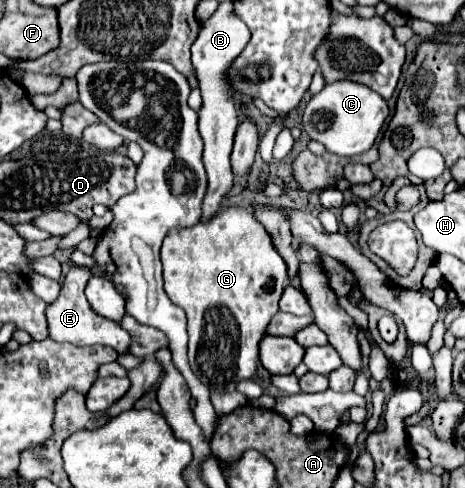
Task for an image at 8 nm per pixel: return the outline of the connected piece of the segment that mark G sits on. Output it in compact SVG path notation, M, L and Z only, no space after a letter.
M223 208L209 224L195 224L195 226L185 228L185 230L171 230L169 236L163 240L163 246L161 246L161 262L163 262L165 292L171 298L171 302L181 306L185 310L185 314L187 314L187 332L189 332L189 352L187 352L187 356L189 356L191 370L195 372L195 376L199 376L199 380L209 390L235 392L235 388L237 388L237 384L241 380L249 380L249 378L255 376L257 362L259 362L259 342L265 336L265 330L267 330L271 318L279 312L279 298L281 298L285 286L289 284L287 266L281 260L281 256L275 252L275 248L271 244L271 238L267 236L267 230L253 220L253 214L249 210L245 210L245 208Z

